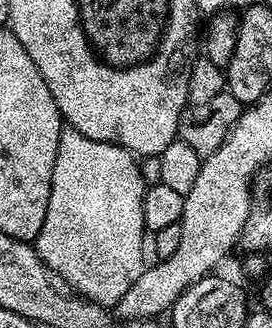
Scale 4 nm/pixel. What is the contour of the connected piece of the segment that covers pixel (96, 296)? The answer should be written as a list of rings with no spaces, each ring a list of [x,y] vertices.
[[[61,127],[54,158],[54,178],[50,178],[46,222],[42,222],[34,247],[45,266],[71,291],[96,304],[114,306],[122,294],[138,282],[146,267],[146,229],[142,218],[145,187],[146,178],[140,173],[140,161],[133,153],[117,144],[86,138],[86,134],[78,134],[73,128]]]

